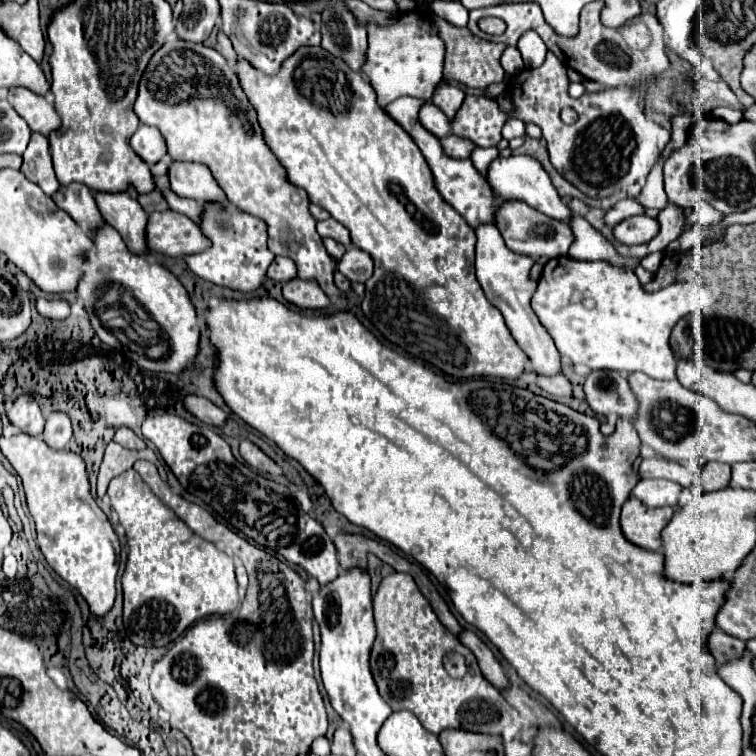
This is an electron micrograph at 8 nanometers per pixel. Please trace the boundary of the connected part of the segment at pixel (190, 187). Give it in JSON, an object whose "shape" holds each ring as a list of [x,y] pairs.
{"shape":[[[172,161],[168,169],[168,179],[172,191],[180,197],[190,197],[196,201],[220,201],[224,203],[224,191],[216,185],[212,173],[202,163],[194,161]]]}

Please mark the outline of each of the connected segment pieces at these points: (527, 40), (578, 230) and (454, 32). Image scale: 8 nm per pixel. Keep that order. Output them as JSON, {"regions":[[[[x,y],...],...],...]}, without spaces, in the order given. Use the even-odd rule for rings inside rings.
{"regions":[[[[524,33],[524,37],[520,37],[518,41],[518,51],[522,53],[522,59],[526,63],[526,67],[540,67],[546,59],[546,45],[540,39],[538,33]]],[[[572,215],[570,219],[570,227],[576,233],[576,241],[572,243],[572,249],[568,253],[568,257],[572,259],[582,259],[582,261],[612,261],[612,265],[628,265],[630,269],[636,269],[640,259],[630,259],[630,257],[622,257],[616,253],[614,245],[608,243],[608,239],[604,239],[584,217],[580,215]],[[592,235],[596,239],[592,239]]],[[[436,17],[436,25],[440,29],[440,37],[444,37],[446,43],[446,61],[444,61],[444,77],[464,83],[466,87],[484,89],[490,83],[502,83],[504,81],[504,69],[500,65],[500,55],[506,45],[480,39],[472,35],[468,29],[458,29],[446,23],[444,19]]]]}

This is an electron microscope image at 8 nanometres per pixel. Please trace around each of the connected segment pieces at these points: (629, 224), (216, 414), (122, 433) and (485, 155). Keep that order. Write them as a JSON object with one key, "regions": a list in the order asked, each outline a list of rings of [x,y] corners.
{"regions":[[[[634,215],[624,219],[614,227],[614,235],[620,243],[624,245],[638,245],[638,243],[648,243],[654,239],[660,231],[658,219],[652,219],[648,215]]],[[[186,395],[184,397],[184,409],[190,411],[194,417],[198,417],[206,425],[220,427],[226,421],[226,413],[222,409],[218,409],[212,401],[198,397],[198,395]]],[[[120,427],[120,429],[116,431],[116,435],[114,435],[114,441],[120,443],[122,447],[128,447],[128,449],[144,449],[144,447],[146,447],[144,439],[140,439],[140,437],[138,437],[132,429],[128,429],[128,427]]],[[[478,147],[476,149],[476,153],[472,153],[472,163],[476,165],[476,169],[480,169],[482,171],[482,175],[486,175],[486,169],[488,169],[488,161],[492,161],[492,159],[496,159],[498,157],[498,147]]]]}

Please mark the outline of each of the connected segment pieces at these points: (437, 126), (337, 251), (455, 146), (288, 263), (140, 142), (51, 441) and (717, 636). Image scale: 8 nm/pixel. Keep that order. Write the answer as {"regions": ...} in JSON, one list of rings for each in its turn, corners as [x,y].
{"regions":[[[[426,103],[420,109],[420,123],[436,137],[444,137],[444,135],[450,133],[448,119],[444,117],[444,113],[434,103]]],[[[326,237],[326,239],[324,239],[324,247],[326,247],[326,251],[328,251],[334,259],[340,259],[340,257],[346,253],[346,247],[344,247],[344,245],[340,245],[338,241],[330,239],[330,237]]],[[[448,135],[442,139],[442,145],[444,145],[444,151],[450,155],[450,157],[470,157],[470,153],[476,149],[476,143],[474,141],[468,141],[464,137],[458,137],[458,135]]],[[[276,257],[274,261],[272,261],[272,265],[268,267],[268,273],[266,273],[270,279],[274,279],[274,281],[280,281],[280,283],[284,283],[284,281],[290,281],[292,277],[296,277],[296,265],[294,265],[294,261],[292,259],[288,259],[288,257]]],[[[140,125],[136,129],[136,133],[132,135],[132,139],[130,139],[130,145],[136,151],[136,155],[148,165],[158,163],[166,155],[164,139],[162,139],[162,135],[156,127]]],[[[60,411],[50,413],[50,417],[46,419],[44,435],[42,435],[46,445],[60,451],[60,449],[64,449],[68,445],[70,437],[72,437],[72,423],[70,423],[68,415],[64,415]]],[[[716,629],[710,635],[708,645],[710,645],[710,653],[716,659],[716,665],[722,665],[722,663],[732,661],[732,659],[740,659],[744,655],[744,649],[746,649],[746,643],[742,639],[732,637],[732,635],[724,633],[722,629]]]]}

